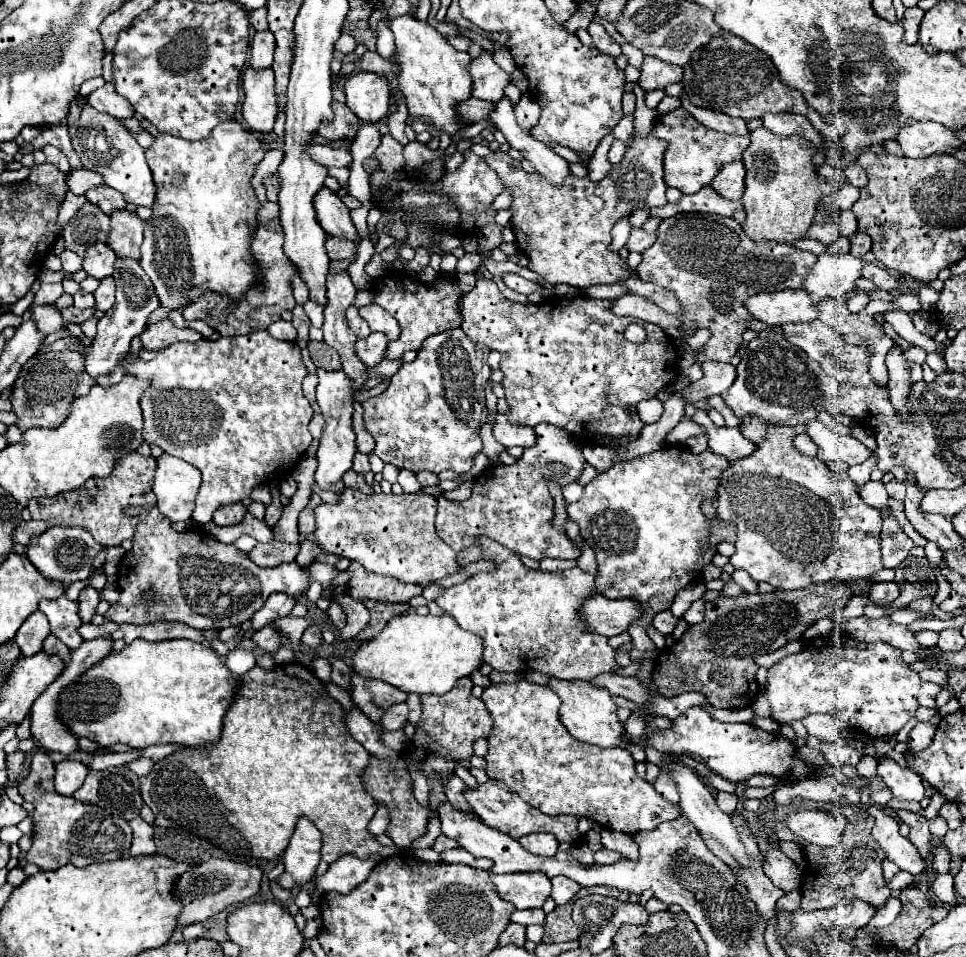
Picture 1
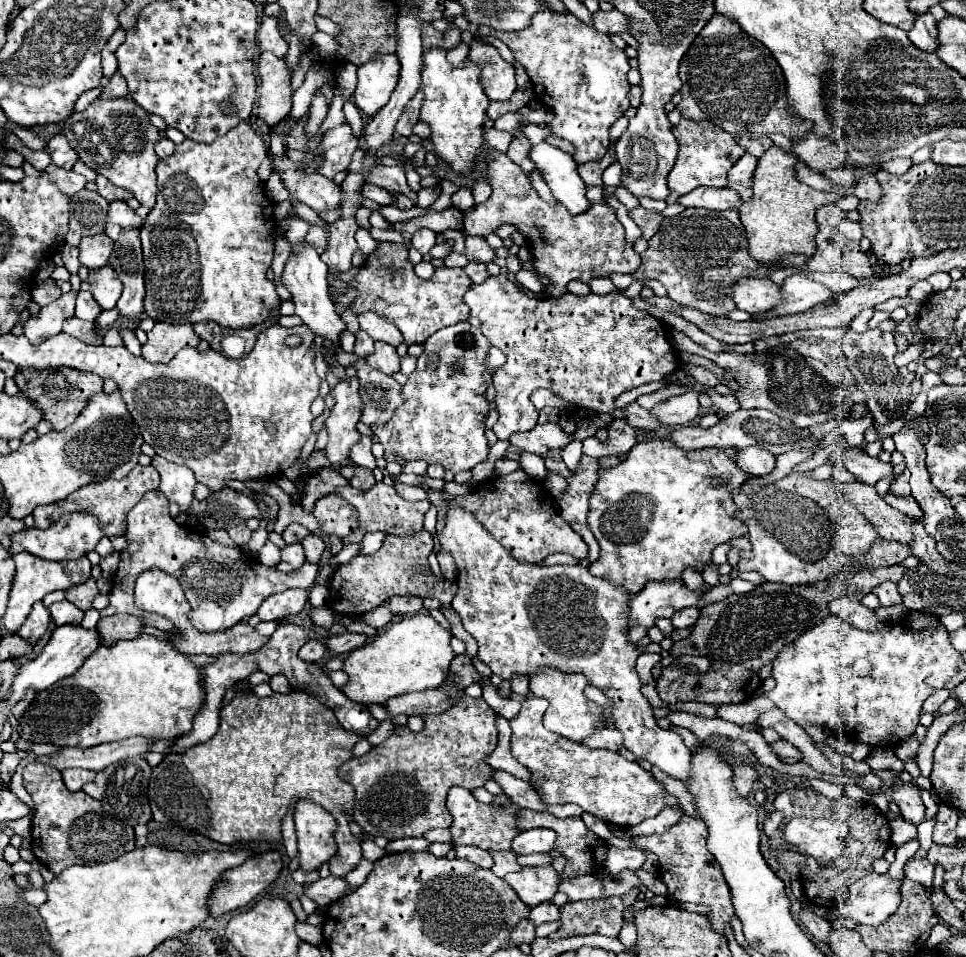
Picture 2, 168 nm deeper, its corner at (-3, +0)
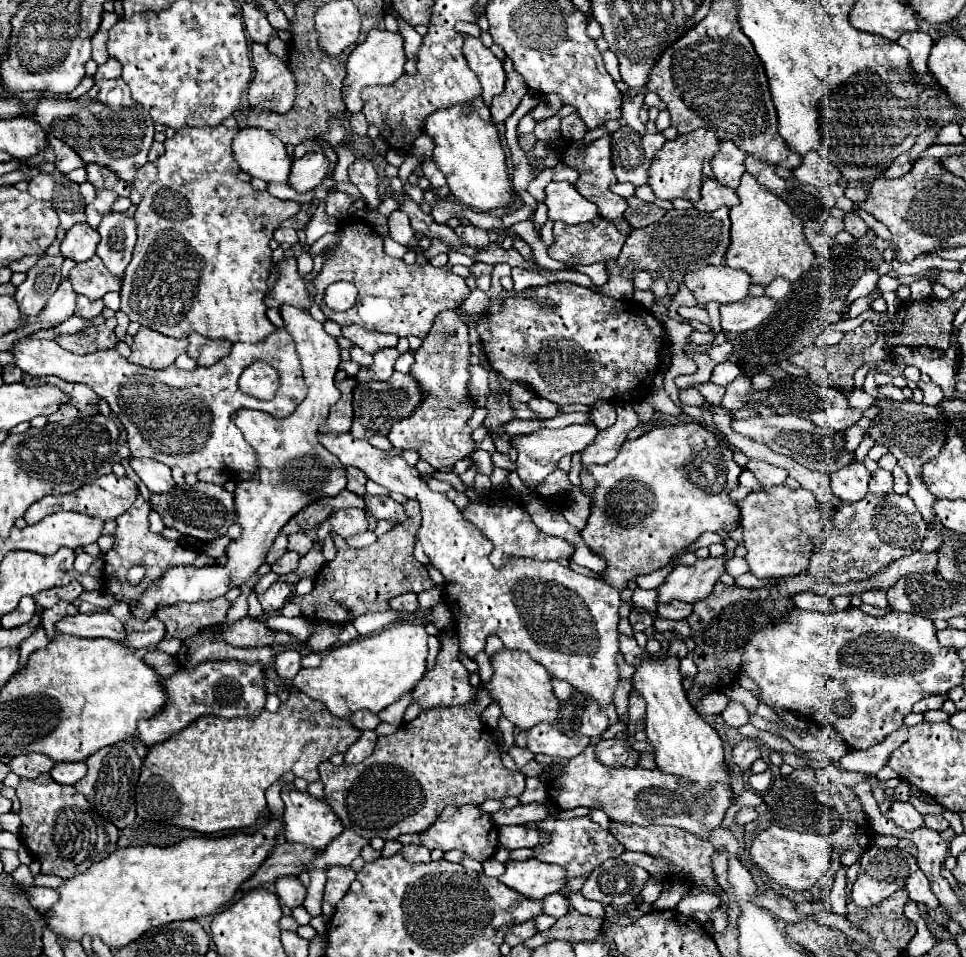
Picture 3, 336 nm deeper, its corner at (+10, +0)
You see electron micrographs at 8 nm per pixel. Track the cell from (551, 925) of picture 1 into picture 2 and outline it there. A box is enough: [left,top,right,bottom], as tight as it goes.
[549,890,639,938]

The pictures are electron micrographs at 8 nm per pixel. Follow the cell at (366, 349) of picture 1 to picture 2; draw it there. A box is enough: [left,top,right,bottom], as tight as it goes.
[367,342,399,374]

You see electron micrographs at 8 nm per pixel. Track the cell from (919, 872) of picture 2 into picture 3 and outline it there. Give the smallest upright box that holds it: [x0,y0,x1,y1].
[906,870,938,908]

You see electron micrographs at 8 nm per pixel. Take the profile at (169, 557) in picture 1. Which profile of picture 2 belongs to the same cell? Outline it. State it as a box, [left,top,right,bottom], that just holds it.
[101,490,317,632]

